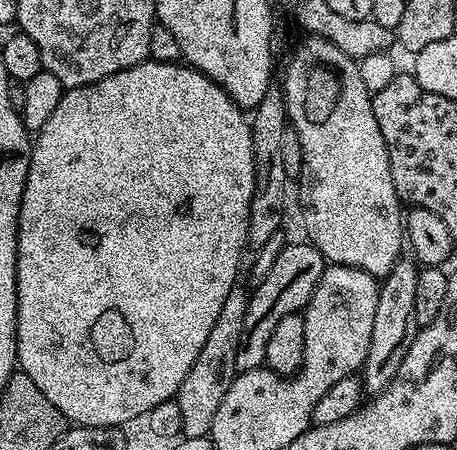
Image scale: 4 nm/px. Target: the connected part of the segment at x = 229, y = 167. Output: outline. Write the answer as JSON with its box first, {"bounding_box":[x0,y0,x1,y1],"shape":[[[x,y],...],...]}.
{"bounding_box":[17,59,255,427],"shape":[[[146,59],[135,67],[124,69],[115,75],[107,75],[90,85],[65,89],[59,99],[59,105],[47,119],[47,123],[35,133],[32,146],[33,154],[17,220],[17,364],[20,372],[27,374],[31,383],[35,383],[35,387],[39,387],[39,391],[43,391],[43,395],[47,395],[47,399],[55,403],[57,410],[65,416],[66,422],[91,427],[128,426],[128,421],[133,421],[136,417],[144,418],[153,408],[159,406],[159,403],[176,398],[183,379],[187,379],[187,371],[191,371],[195,359],[199,359],[199,351],[203,343],[207,343],[207,335],[211,335],[211,327],[215,327],[215,319],[219,319],[219,311],[223,311],[223,299],[227,299],[227,295],[238,284],[237,272],[241,269],[241,252],[246,252],[247,249],[251,199],[255,191],[255,153],[250,118],[246,110],[229,98],[227,91],[219,83],[215,83],[193,66],[172,61]]]}

